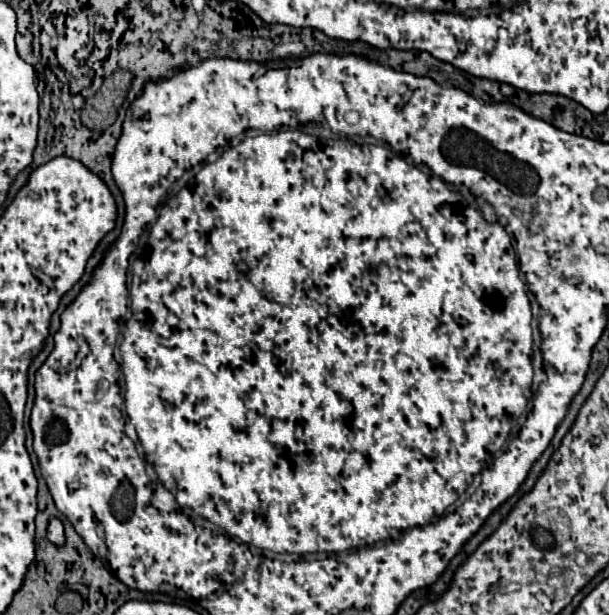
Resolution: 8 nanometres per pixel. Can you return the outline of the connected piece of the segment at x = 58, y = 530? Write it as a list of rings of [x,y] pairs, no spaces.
[[[51,519],[49,521],[49,525],[47,525],[47,539],[51,541],[51,543],[59,543],[59,545],[63,545],[63,525],[61,525],[61,521],[59,519]]]

